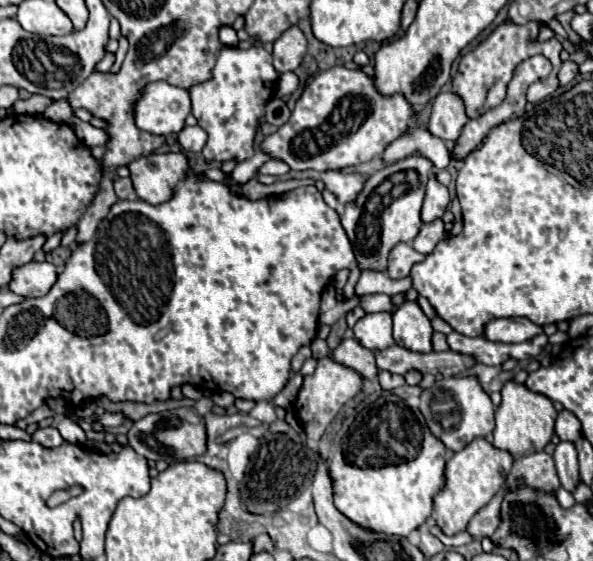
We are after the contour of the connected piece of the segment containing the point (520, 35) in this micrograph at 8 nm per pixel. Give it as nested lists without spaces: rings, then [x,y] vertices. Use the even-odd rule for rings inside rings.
[[[504,21],[502,25],[498,25],[482,43],[476,45],[474,51],[464,53],[458,65],[458,73],[452,79],[452,91],[456,95],[460,95],[464,99],[466,105],[466,115],[470,119],[480,117],[486,109],[498,105],[504,95],[506,95],[506,85],[512,79],[512,73],[516,69],[518,63],[522,63],[524,59],[532,57],[532,55],[544,55],[546,59],[550,59],[552,63],[552,73],[546,79],[540,79],[536,85],[532,85],[528,89],[528,101],[536,103],[546,99],[548,95],[552,95],[558,89],[558,69],[562,65],[560,61],[560,51],[562,51],[562,43],[558,39],[550,39],[550,41],[538,41],[538,31],[540,31],[540,23],[538,21],[528,21],[528,25],[516,25],[512,21]]]

